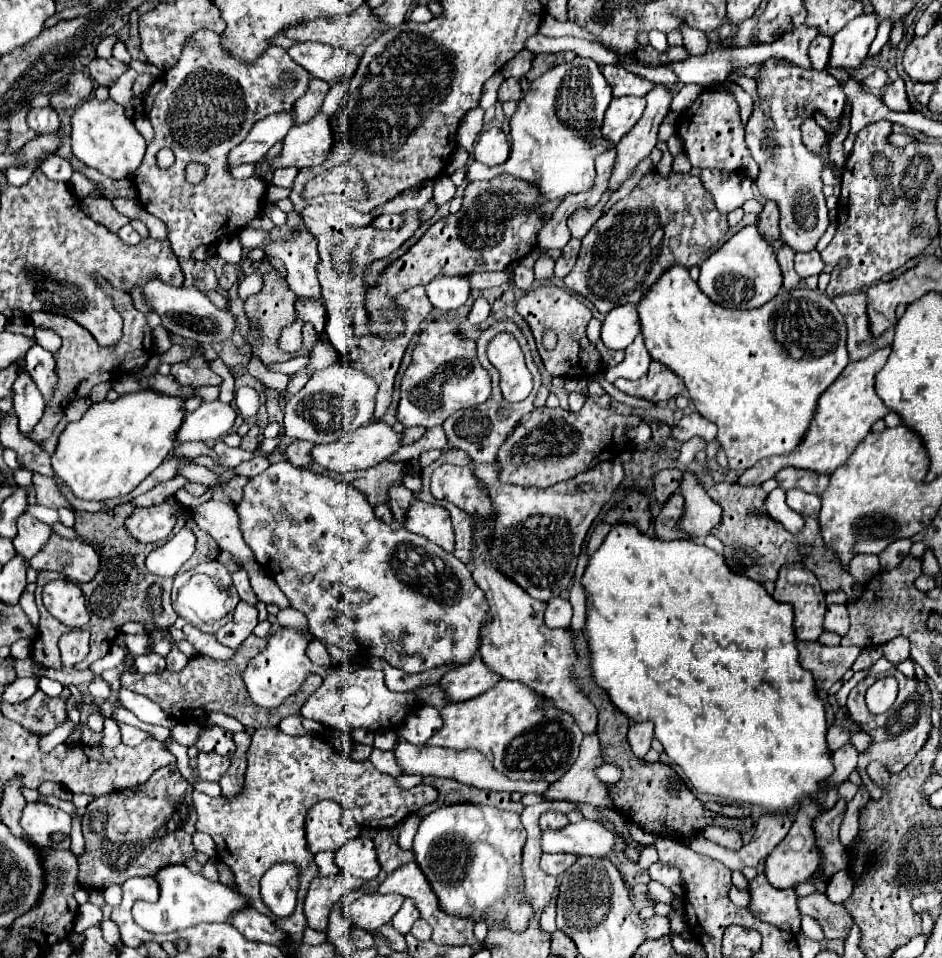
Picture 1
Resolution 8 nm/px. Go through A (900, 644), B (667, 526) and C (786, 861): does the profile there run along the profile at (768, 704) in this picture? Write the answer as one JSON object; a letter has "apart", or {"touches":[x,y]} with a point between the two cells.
{"A":"apart","B":{"touches":[671,539]},"C":{"touches":[809,798]}}

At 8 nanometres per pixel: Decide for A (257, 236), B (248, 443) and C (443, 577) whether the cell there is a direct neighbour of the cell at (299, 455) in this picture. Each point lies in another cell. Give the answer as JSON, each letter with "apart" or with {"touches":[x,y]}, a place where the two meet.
{"A":"apart","B":"apart","C":{"touches":[298,466]}}

